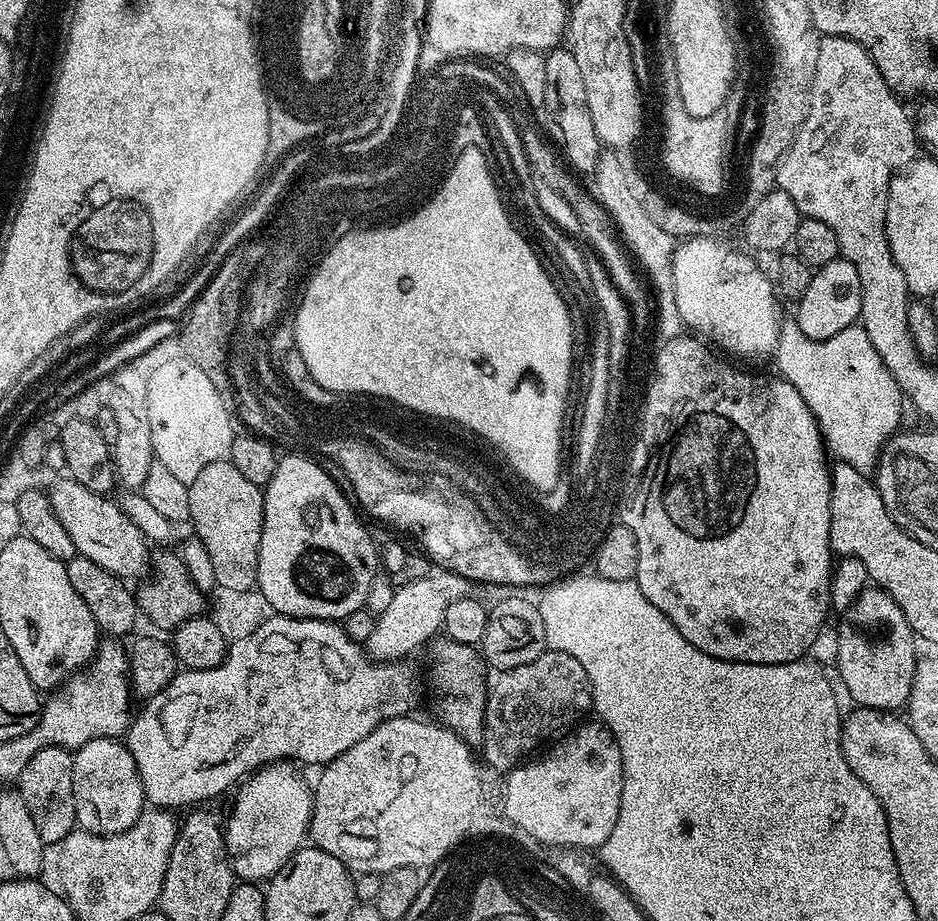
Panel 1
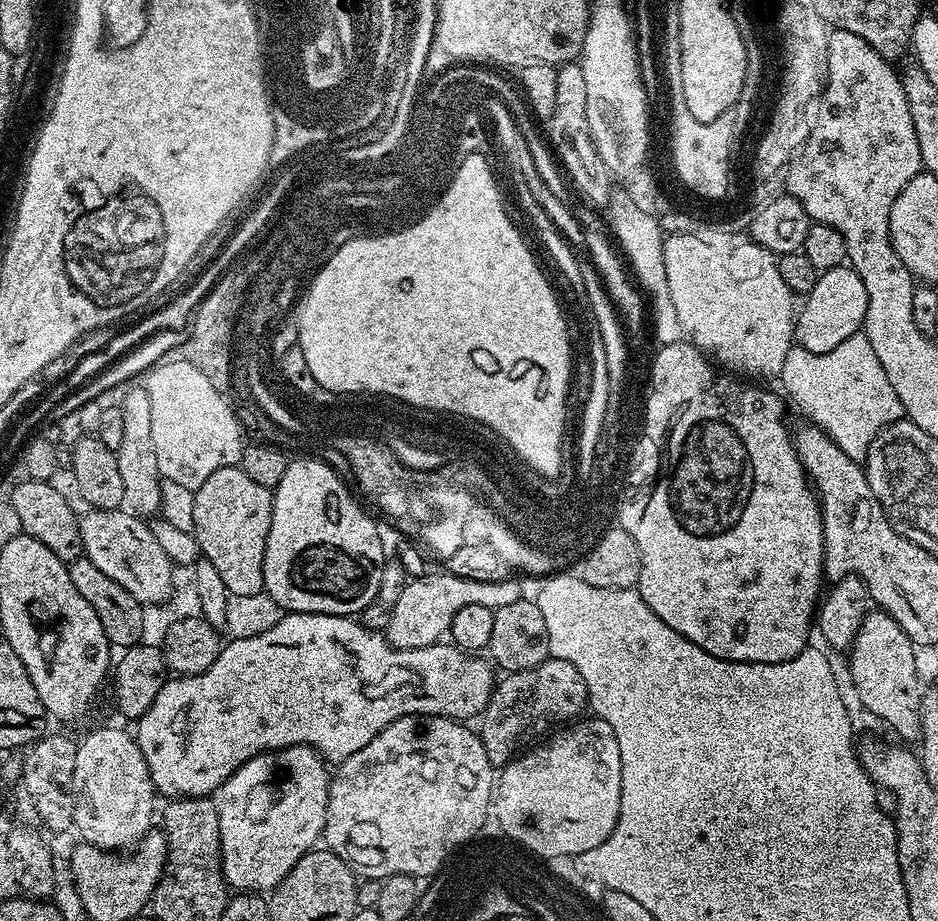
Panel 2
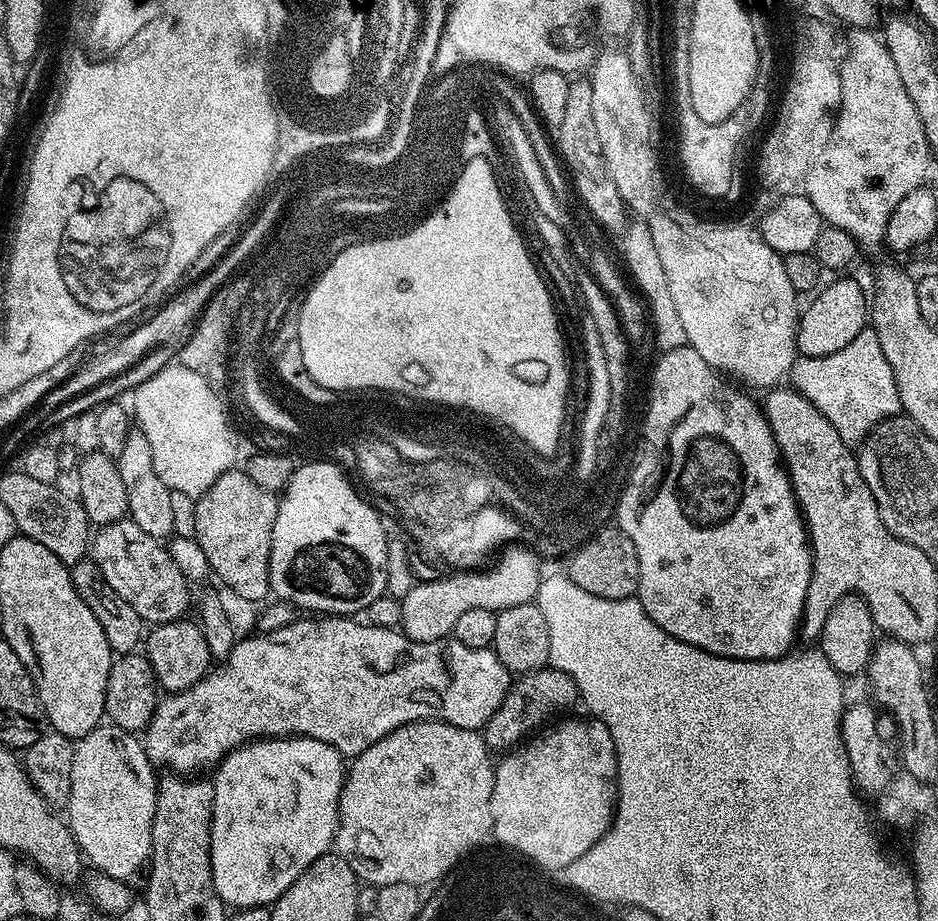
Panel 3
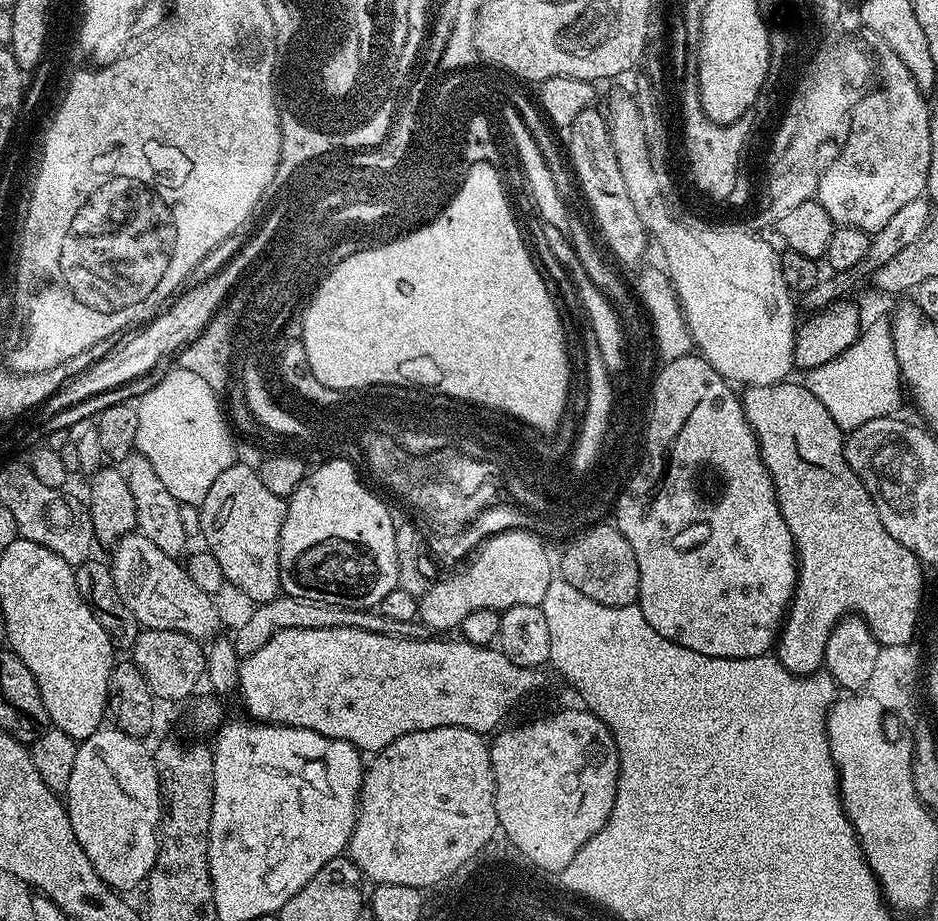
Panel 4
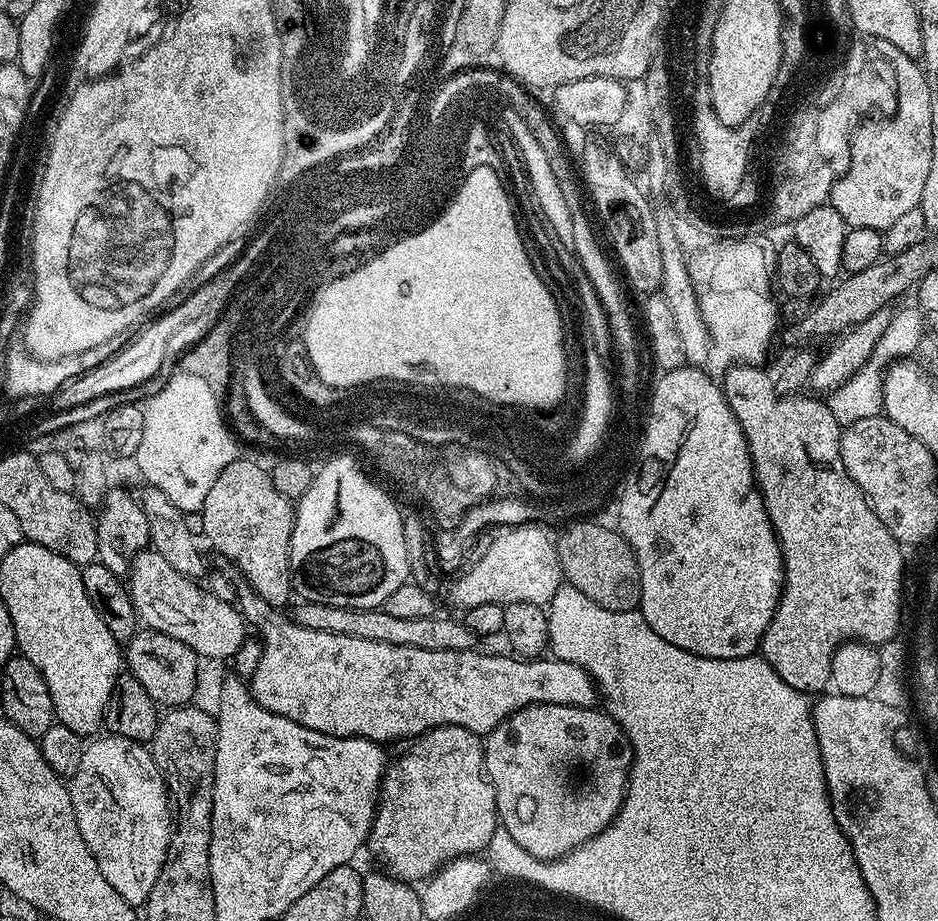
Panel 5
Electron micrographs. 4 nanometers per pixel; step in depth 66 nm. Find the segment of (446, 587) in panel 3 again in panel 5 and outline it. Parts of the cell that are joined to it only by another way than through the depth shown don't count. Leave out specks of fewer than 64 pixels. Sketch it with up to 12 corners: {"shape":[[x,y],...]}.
{"shape":[[501,531],[452,584],[459,610],[547,606],[562,575],[553,537]]}

